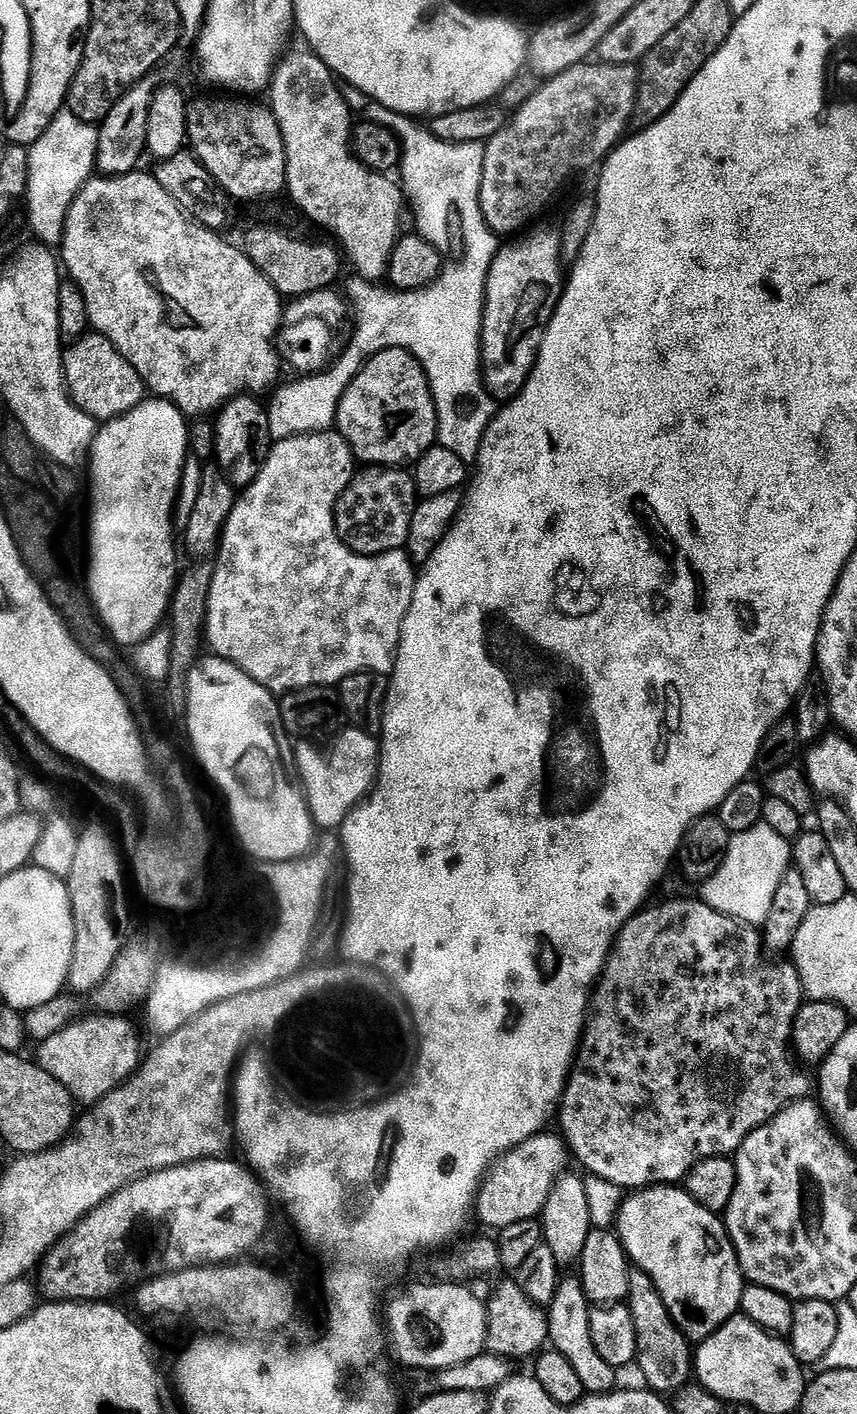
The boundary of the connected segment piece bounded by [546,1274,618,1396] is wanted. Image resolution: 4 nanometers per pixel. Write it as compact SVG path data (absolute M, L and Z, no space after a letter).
M565 1275L560 1281L558 1290L554 1294L552 1303L547 1305L546 1315L548 1317L548 1339L551 1347L555 1351L561 1352L578 1373L578 1378L582 1381L585 1393L593 1396L606 1396L617 1387L617 1369L610 1366L598 1354L594 1347L594 1342L590 1338L590 1314L592 1308L589 1305L584 1287L579 1275Z

